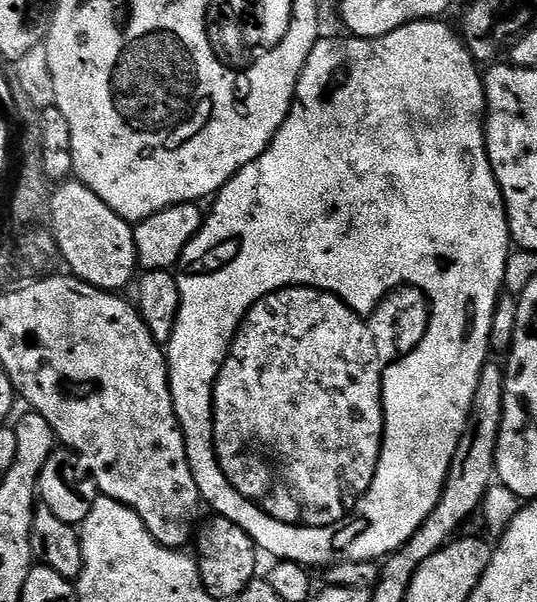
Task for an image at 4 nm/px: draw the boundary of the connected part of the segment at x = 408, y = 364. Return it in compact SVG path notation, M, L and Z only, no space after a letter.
M421 19L421 20L418 20L418 21L411 21L411 23L409 23L409 25L404 25L404 26L402 26L402 27L401 27L401 29L395 29L395 30L394 30L394 31L390 31L390 32L389 32L389 33L387 33L387 34L386 34L386 35L382 35L382 36L381 36L381 37L357 37L357 38L355 38L355 39L347 39L347 40L348 40L348 41L344 41L344 42L342 42L342 43L341 43L341 45L331 45L331 43L330 43L330 42L328 42L328 41L327 41L327 39L321 39L321 40L319 40L319 41L317 41L317 42L316 42L316 46L315 46L315 47L313 47L313 49L312 49L312 54L311 54L311 56L309 56L309 57L308 57L308 62L307 62L307 64L305 64L305 65L304 65L304 70L303 70L303 72L301 72L301 73L300 73L300 82L299 82L299 84L297 84L297 85L296 85L296 100L295 100L295 101L293 101L293 103L292 103L292 109L291 109L291 111L290 111L290 112L288 112L288 118L287 118L287 119L286 119L286 120L285 120L285 121L284 121L284 122L283 122L283 123L282 123L282 127L281 127L281 128L280 128L280 129L279 129L279 131L278 131L278 132L277 132L277 133L276 133L276 138L274 138L274 139L273 139L273 141L272 141L272 144L271 144L271 145L269 145L269 146L268 146L268 149L267 149L267 150L266 150L266 152L264 152L264 154L262 154L262 156L261 156L261 157L259 157L259 159L258 159L258 160L256 160L256 161L252 161L252 162L250 162L250 163L249 163L249 165L247 165L247 167L245 167L245 168L244 168L244 169L239 169L239 170L238 170L238 172L237 172L237 173L235 173L235 175L234 175L234 176L233 176L233 177L232 177L232 178L231 178L231 179L229 179L229 180L228 180L228 182L226 182L226 184L225 184L225 185L223 185L223 186L222 186L222 187L221 187L221 189L220 189L220 191L219 191L219 193L217 193L217 194L215 194L215 197L214 197L214 200L213 200L213 201L212 201L212 202L211 202L211 204L212 204L212 203L213 203L213 205L212 205L212 214L211 214L211 213L210 213L210 212L209 212L209 213L208 213L208 214L207 214L207 216L205 216L205 219L204 219L204 226L203 226L203 227L202 227L202 228L200 228L200 230L199 230L199 232L197 232L197 233L196 233L196 237L195 237L195 239L193 239L193 241L191 241L191 242L190 242L190 244L189 244L189 245L188 245L188 247L187 247L187 249L186 249L186 251L185 251L185 252L184 252L184 256L183 256L183 258L182 258L182 268L181 268L181 269L180 269L180 270L179 270L179 272L177 272L177 273L176 273L176 282L177 282L177 283L178 283L178 291L179 291L179 292L180 292L180 310L179 310L179 311L178 311L178 319L177 319L177 320L176 320L176 326L175 326L175 327L174 327L174 335L173 335L173 336L172 336L172 340L171 340L171 341L169 341L169 342L168 342L168 344L167 344L167 346L166 346L166 356L167 356L167 358L168 358L168 378L169 378L169 379L170 379L170 387L171 387L171 388L172 388L172 398L173 398L173 399L174 399L174 411L175 411L175 412L176 412L176 414L177 414L177 415L178 415L178 423L179 423L179 424L180 424L180 426L181 426L181 427L182 427L182 431L183 431L183 432L184 432L184 442L185 442L185 443L186 443L186 447L187 447L187 448L188 448L188 462L189 462L189 463L190 463L190 467L191 467L191 468L192 468L192 474L193 474L193 475L194 475L194 479L195 479L195 480L196 480L196 482L197 482L197 483L198 483L198 487L199 487L199 488L200 488L200 495L201 495L201 498L203 498L203 500L204 500L204 501L205 501L205 502L207 502L207 504L208 504L208 501L209 501L209 503L210 503L210 504L212 504L212 505L213 505L213 507L214 507L214 508L216 508L216 509L213 509L213 510L215 510L215 512L216 512L216 513L217 513L217 514L219 514L219 516L221 516L221 517L225 517L225 518L226 518L226 519L228 519L228 520L232 520L232 521L233 521L233 522L234 522L234 523L236 523L236 524L237 524L237 525L238 525L238 527L242 527L242 529L243 529L243 530L244 530L244 531L246 531L246 534L248 534L248 535L249 535L249 537L250 537L250 539L252 539L252 540L253 540L253 542L254 542L254 544L256 544L256 547L257 547L257 549L258 549L258 550L260 550L260 551L263 551L263 552L264 552L264 553L265 553L265 551L266 551L266 552L268 552L268 553L269 553L269 555L270 555L270 556L272 556L272 559L279 559L279 560L281 560L281 561L297 561L297 562L298 562L298 563L299 563L299 565L303 565L303 566L305 566L305 567L313 567L313 566L312 566L312 565L321 565L321 567L327 567L327 566L329 566L329 565L337 565L337 564L338 564L338 563L354 563L354 562L355 562L355 561L374 561L374 562L379 562L379 561L380 561L380 560L381 560L381 559L384 559L384 558L387 558L387 557L388 557L388 556L389 556L389 555L391 555L391 554L393 554L393 553L396 553L396 552L398 552L398 551L399 551L399 550L400 550L400 549L401 549L401 548L403 548L403 546L404 546L404 545L405 545L405 544L406 544L406 542L407 542L407 541L408 541L408 540L410 540L410 539L411 539L411 537L412 537L412 536L414 536L414 535L415 535L415 533L416 533L416 532L417 532L417 531L418 531L418 530L419 530L419 528L420 528L420 527L422 527L422 525L423 525L423 521L424 521L424 520L426 520L426 518L427 518L427 517L428 517L428 516L430 516L430 514L431 514L431 512L432 512L432 511L434 511L434 509L435 509L435 505L436 505L436 504L438 504L438 502L439 502L439 499L440 499L440 496L441 496L441 495L442 495L442 493L443 493L443 489L444 489L444 484L445 484L445 483L446 483L446 481L447 481L447 473L448 473L448 472L449 472L449 471L450 471L450 465L451 465L451 460L452 460L452 459L454 459L454 453L455 453L455 452L456 452L456 451L457 451L457 449L458 449L458 443L459 443L459 440L460 440L460 439L462 439L462 437L463 437L463 433L464 433L464 429L465 429L465 428L466 428L466 427L467 427L467 423L468 423L468 417L469 417L469 413L470 413L470 412L471 412L471 410L472 410L472 400L473 400L473 399L474 399L474 395L475 395L475 389L476 389L476 388L477 388L477 387L478 387L478 381L479 381L479 375L480 375L480 373L481 373L481 371L482 371L482 370L483 370L483 369L484 369L484 367L485 367L485 364L486 364L486 362L487 362L487 361L488 361L488 360L489 360L489 357L490 357L490 346L489 346L489 344L488 344L488 340L489 340L489 339L490 339L490 327L491 327L491 326L492 326L492 320L493 320L493 319L494 319L494 307L495 307L495 306L496 306L496 303L497 303L497 301L499 301L499 300L500 300L500 298L501 298L501 296L502 296L502 290L503 290L503 289L504 289L504 276L505 276L505 275L506 275L506 265L507 265L507 259L508 259L508 256L509 256L509 254L510 254L510 247L508 247L508 245L509 245L509 246L510 246L510 234L509 234L509 232L508 232L508 213L507 213L507 212L506 212L506 211L505 211L505 209L504 209L504 197L503 197L503 196L502 196L502 195L501 195L501 194L500 194L500 188L499 188L499 187L498 187L498 183L497 183L497 182L496 182L496 176L495 176L495 175L494 175L494 171L493 171L493 170L492 170L492 164L491 164L491 163L490 163L490 159L489 159L489 158L488 158L488 142L487 142L487 140L486 140L486 102L485 102L485 99L484 99L484 79L483 79L483 76L482 76L482 73L481 73L481 70L479 70L479 71L478 71L478 70L476 70L476 65L478 65L478 61L477 61L477 58L475 58L475 57L473 57L473 55L472 55L472 50L471 50L471 49L469 49L469 48L468 48L468 46L467 46L467 45L465 45L465 44L464 44L464 42L463 42L463 40L462 40L462 37L461 37L461 34L460 34L460 33L459 33L459 32L457 32L457 30L456 30L456 33L455 33L455 31L454 31L454 30L452 30L452 29L451 29L451 27L450 27L450 26L448 26L448 25L447 25L447 23L446 23L446 22L444 22L444 19Z

